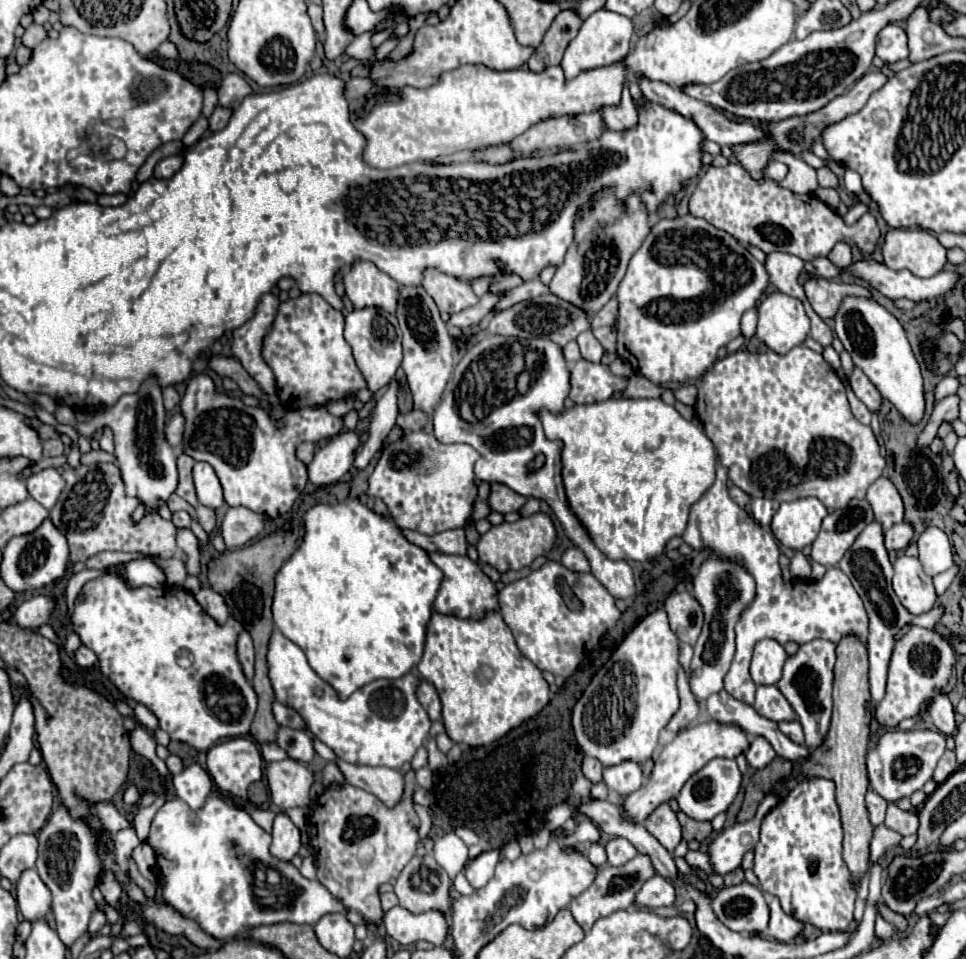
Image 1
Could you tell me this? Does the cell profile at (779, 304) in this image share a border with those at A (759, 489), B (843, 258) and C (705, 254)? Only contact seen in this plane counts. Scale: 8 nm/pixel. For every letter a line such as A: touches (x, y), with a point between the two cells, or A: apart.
A: touches (786, 352)
B: apart
C: touches (760, 299)

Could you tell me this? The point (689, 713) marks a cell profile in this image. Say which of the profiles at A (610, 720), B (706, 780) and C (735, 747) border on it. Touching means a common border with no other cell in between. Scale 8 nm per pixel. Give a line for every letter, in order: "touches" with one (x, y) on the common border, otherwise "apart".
A: touches (678, 699)
B: apart
C: touches (684, 728)

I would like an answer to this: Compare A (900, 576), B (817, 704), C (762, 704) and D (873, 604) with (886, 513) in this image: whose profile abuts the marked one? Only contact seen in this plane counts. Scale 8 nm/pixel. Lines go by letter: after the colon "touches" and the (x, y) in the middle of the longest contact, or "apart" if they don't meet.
A: apart
B: apart
C: apart
D: touches (879, 524)

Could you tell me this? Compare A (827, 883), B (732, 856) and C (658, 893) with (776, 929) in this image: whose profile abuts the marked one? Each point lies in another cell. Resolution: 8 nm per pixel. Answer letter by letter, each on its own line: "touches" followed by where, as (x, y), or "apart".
A: touches (785, 911)
B: apart
C: apart

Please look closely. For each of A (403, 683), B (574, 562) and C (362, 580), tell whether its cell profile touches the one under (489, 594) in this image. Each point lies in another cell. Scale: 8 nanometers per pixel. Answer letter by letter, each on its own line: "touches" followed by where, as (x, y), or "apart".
A: apart
B: apart
C: touches (441, 579)

